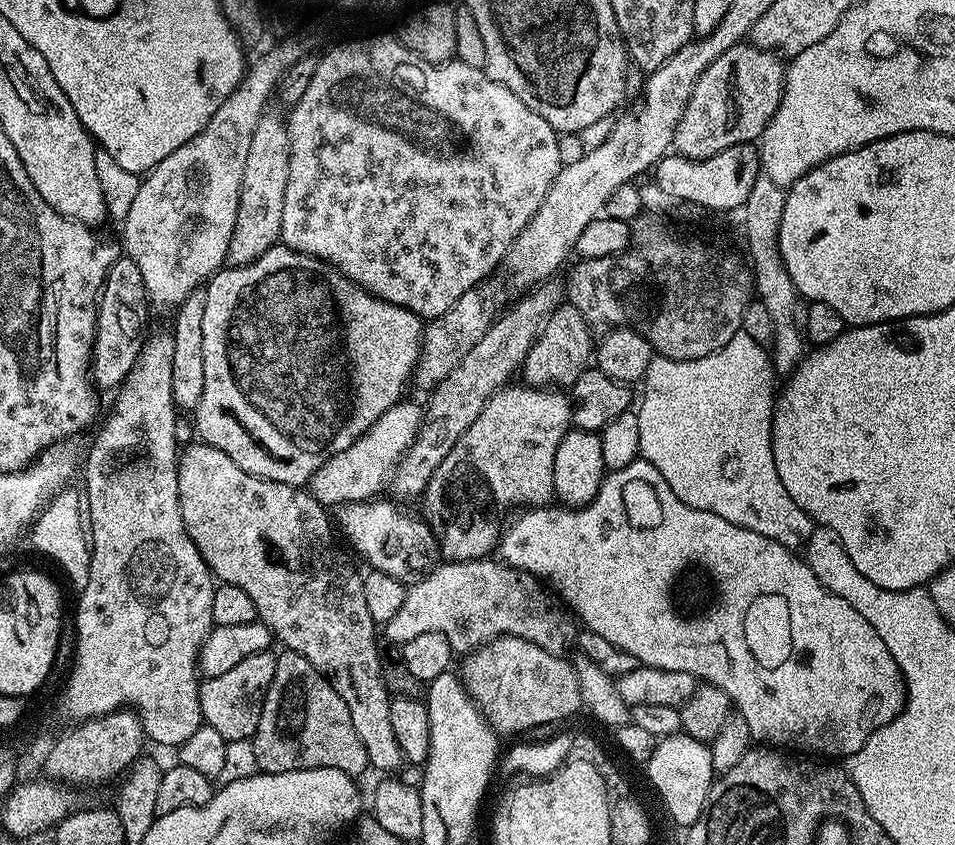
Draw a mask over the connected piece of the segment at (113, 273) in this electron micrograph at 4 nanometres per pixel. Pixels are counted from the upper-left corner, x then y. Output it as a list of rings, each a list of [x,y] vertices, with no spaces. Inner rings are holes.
[[[126,254],[121,255],[108,267],[104,285],[100,288],[96,302],[96,337],[92,339],[92,363],[90,376],[97,389],[119,389],[124,379],[130,374],[134,362],[140,353],[140,346],[146,339],[144,332],[144,315],[150,311],[150,305],[144,295],[144,283],[138,266]]]

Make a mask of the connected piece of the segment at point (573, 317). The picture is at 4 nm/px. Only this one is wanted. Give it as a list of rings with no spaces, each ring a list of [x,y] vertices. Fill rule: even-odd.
[[[567,302],[550,314],[540,337],[526,354],[522,365],[522,380],[533,388],[571,389],[573,382],[589,367],[594,356],[594,336],[586,317],[576,307]],[[524,376],[524,377],[523,377]]]

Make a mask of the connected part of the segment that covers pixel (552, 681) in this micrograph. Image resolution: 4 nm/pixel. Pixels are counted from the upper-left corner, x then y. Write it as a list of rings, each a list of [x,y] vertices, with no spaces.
[[[497,636],[494,640],[480,645],[463,657],[458,664],[458,675],[464,689],[475,700],[480,713],[488,719],[497,734],[504,732],[528,732],[531,728],[540,728],[543,724],[556,724],[567,716],[572,716],[582,708],[578,678],[573,665],[564,661],[563,655],[542,650],[534,642],[517,636]]]

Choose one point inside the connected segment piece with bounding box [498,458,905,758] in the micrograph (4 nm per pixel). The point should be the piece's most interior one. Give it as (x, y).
(681, 589)

